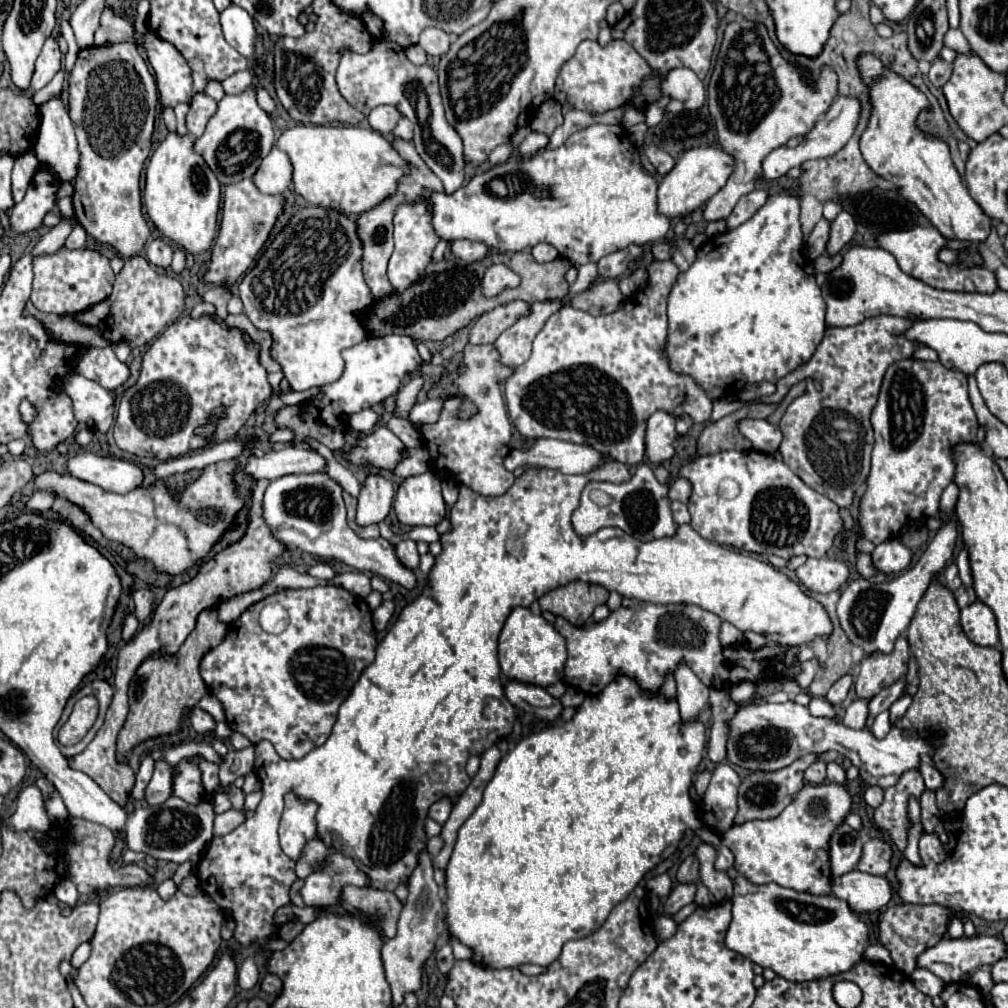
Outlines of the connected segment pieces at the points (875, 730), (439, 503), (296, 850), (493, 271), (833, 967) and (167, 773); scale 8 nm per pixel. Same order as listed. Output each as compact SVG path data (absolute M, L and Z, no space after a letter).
M884 710L882 714L878 714L876 718L874 718L874 724L872 724L872 734L876 736L876 738L884 738L888 732L890 732L890 728L892 728L892 724L890 724L890 712L888 710Z
M432 474L406 478L394 498L394 512L404 526L436 526L446 518L440 480Z
M286 794L286 808L280 820L280 846L284 850L284 854L288 854L292 860L298 860L302 854L302 846L310 840L316 838L316 822L314 822L314 814L316 814L316 804L314 802L302 802L298 800L294 794Z
M494 264L486 270L484 280L482 280L482 294L486 298L498 296L500 292L504 292L506 288L516 288L520 284L518 274L514 274L508 266L504 264Z
M734 868L728 870L734 880L732 922L726 932L726 946L762 968L772 968L790 982L810 982L810 978L828 978L852 970L862 962L868 946L868 926L860 916L832 894L802 894L778 884L754 886Z
M156 762L154 776L146 788L146 802L148 804L162 804L172 796L172 772L174 768L166 762Z

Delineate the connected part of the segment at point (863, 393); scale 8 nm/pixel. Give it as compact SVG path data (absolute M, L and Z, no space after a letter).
M882 314L866 318L856 326L848 326L854 330L828 328L814 356L790 376L790 380L818 380L822 390L808 392L786 408L778 424L784 434L780 454L802 482L838 506L848 508L854 500L856 488L868 478L870 452L874 446L870 412L878 400L886 368L896 360L910 358L916 348L916 342L902 336L908 326L908 318Z

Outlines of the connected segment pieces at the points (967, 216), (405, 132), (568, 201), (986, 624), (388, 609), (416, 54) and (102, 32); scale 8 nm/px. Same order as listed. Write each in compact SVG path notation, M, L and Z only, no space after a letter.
M862 52L856 60L856 66L862 82L870 90L872 106L868 126L860 136L860 150L866 164L880 178L894 182L900 196L912 202L946 240L970 242L966 250L954 250L944 246L938 252L938 258L944 264L956 264L960 268L982 266L984 260L980 256L978 244L988 238L992 230L992 218L986 216L984 210L970 196L968 186L964 184L950 158L948 144L936 136L922 132L916 126L918 114L932 108L928 98L916 86L910 86L906 78L894 74L894 70L886 70L880 58L870 52Z
M402 118L394 128L394 136L402 140L412 140L412 130L414 130L414 124L408 118Z
M592 124L572 134L564 146L522 160L518 170L528 174L536 188L550 192L554 204L520 204L520 198L518 204L504 204L490 190L490 180L504 174L504 164L498 164L474 176L454 194L438 192L428 198L438 236L480 240L508 254L546 242L578 268L630 244L658 242L672 226L672 220L658 212L658 180L642 170L640 152L624 126Z
M976 600L976 602L968 604L966 608L962 608L960 624L962 624L964 634L974 644L980 644L980 646L996 646L998 644L996 618L984 602Z
M384 600L384 602L374 610L374 614L372 614L372 618L374 618L374 628L376 628L378 632L384 632L386 626L388 626L388 622L390 622L390 618L392 618L392 614L394 614L394 602Z
M414 44L414 46L408 46L406 48L406 56L408 56L408 60L410 62L414 62L416 66L420 66L420 64L426 64L426 60L428 60L428 56L426 56L426 52L418 46L418 44Z
M108 6L102 12L100 28L94 34L94 46L112 46L118 42L134 42L136 44L136 30L128 18L118 16Z

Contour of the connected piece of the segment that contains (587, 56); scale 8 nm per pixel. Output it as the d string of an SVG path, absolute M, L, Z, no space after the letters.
M584 40L576 54L562 66L556 80L554 98L562 104L570 104L578 110L586 112L606 112L622 106L642 78L650 74L644 58L624 40L612 40L606 48L598 46L598 42Z

